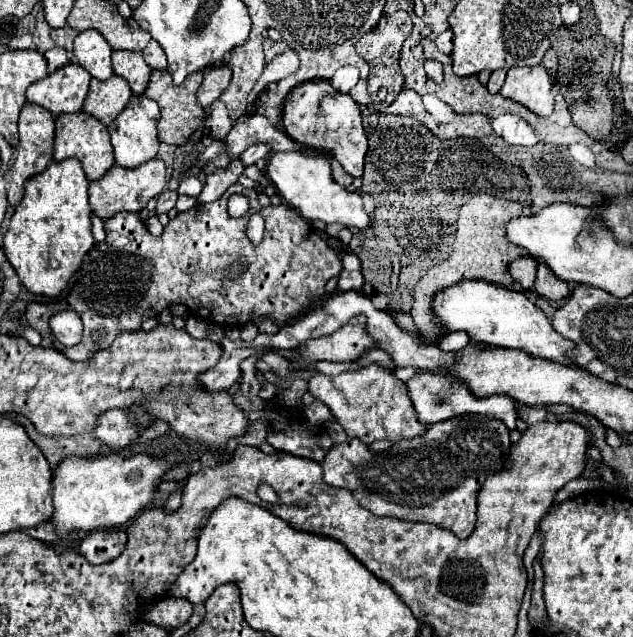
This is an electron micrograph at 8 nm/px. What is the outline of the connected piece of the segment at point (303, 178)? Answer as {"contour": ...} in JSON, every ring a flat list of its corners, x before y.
{"contour":[[271,154,267,164,267,176,273,180,279,196,309,220,323,220,325,224,337,222,341,226,355,226,359,230,367,228,369,224,369,214,363,210,361,194,347,192,333,180,327,154]]}

